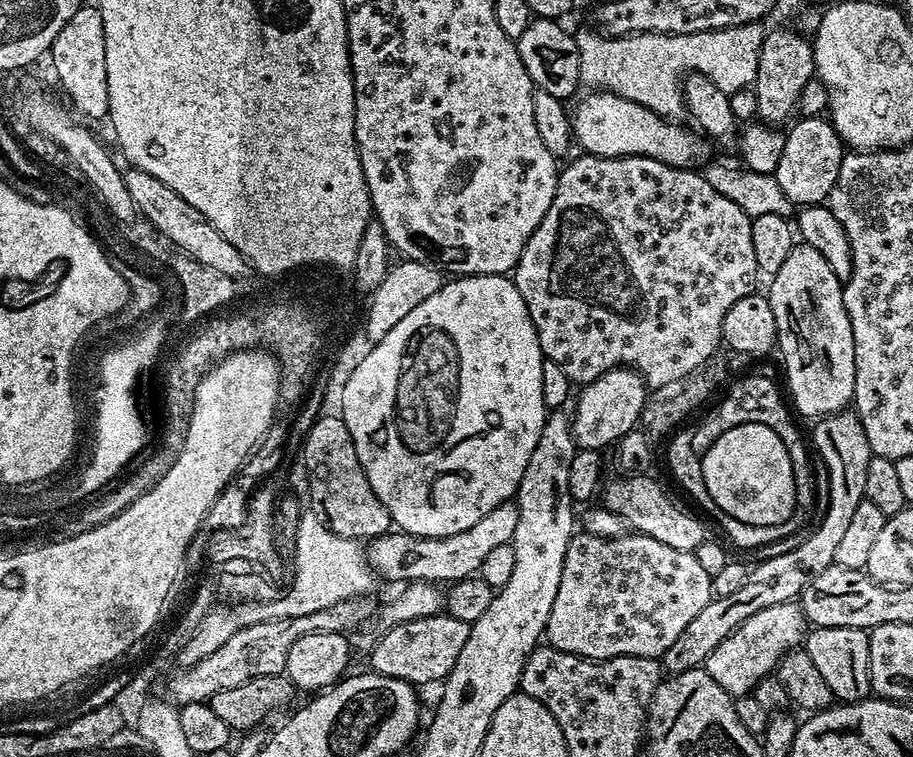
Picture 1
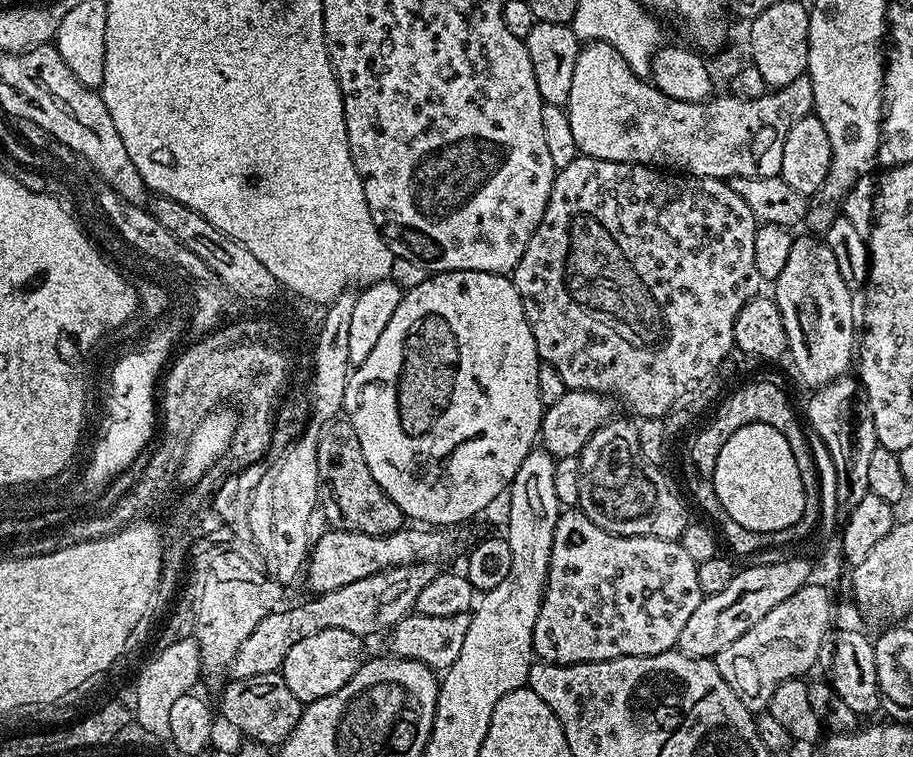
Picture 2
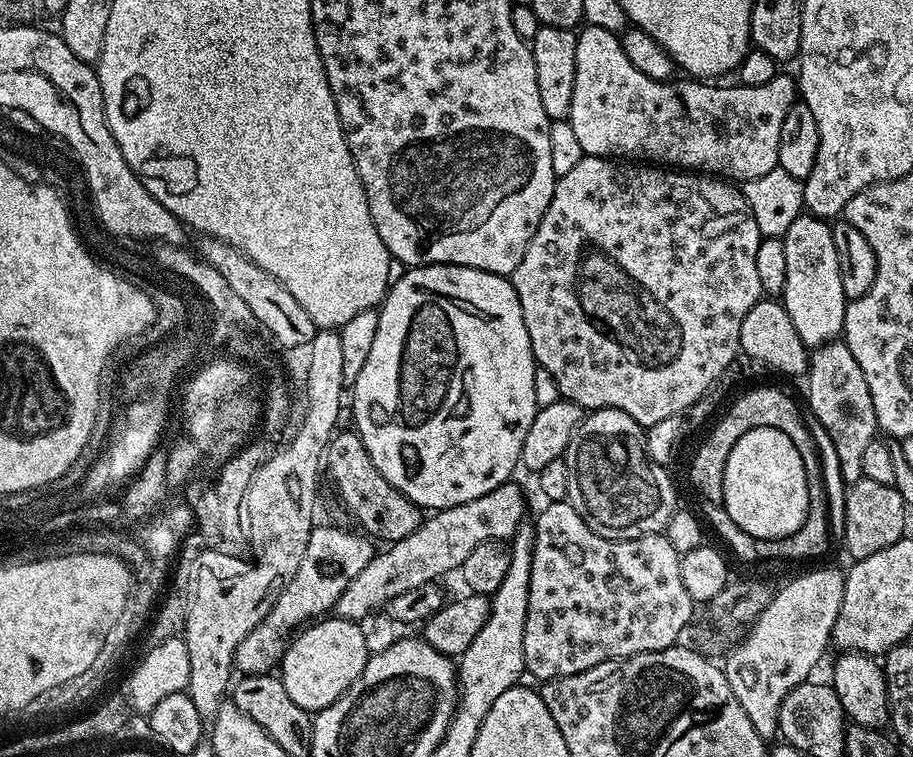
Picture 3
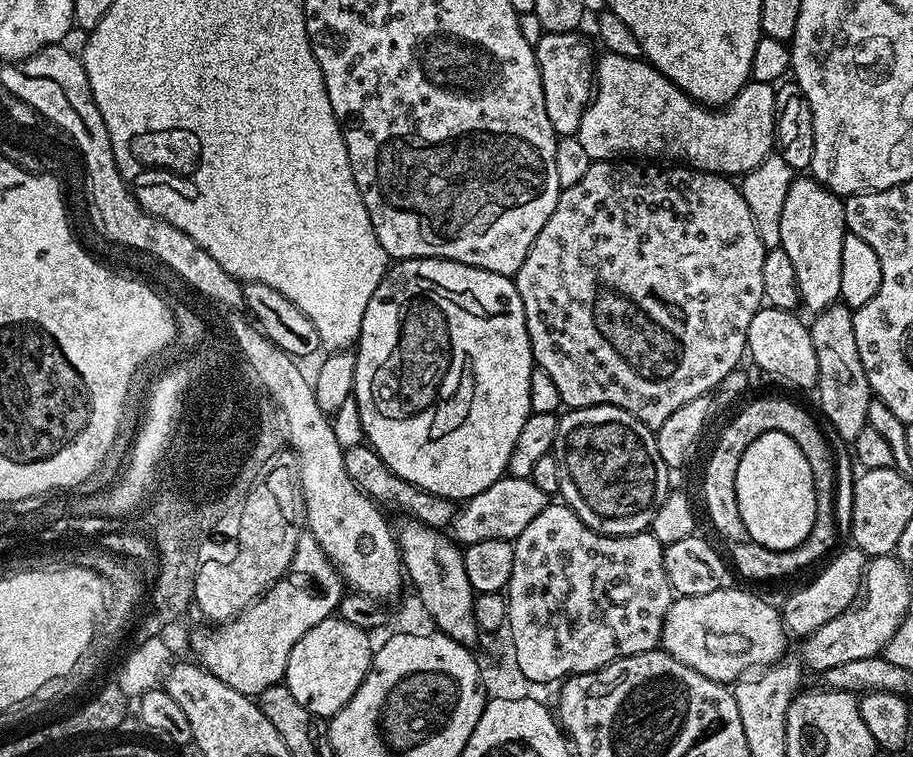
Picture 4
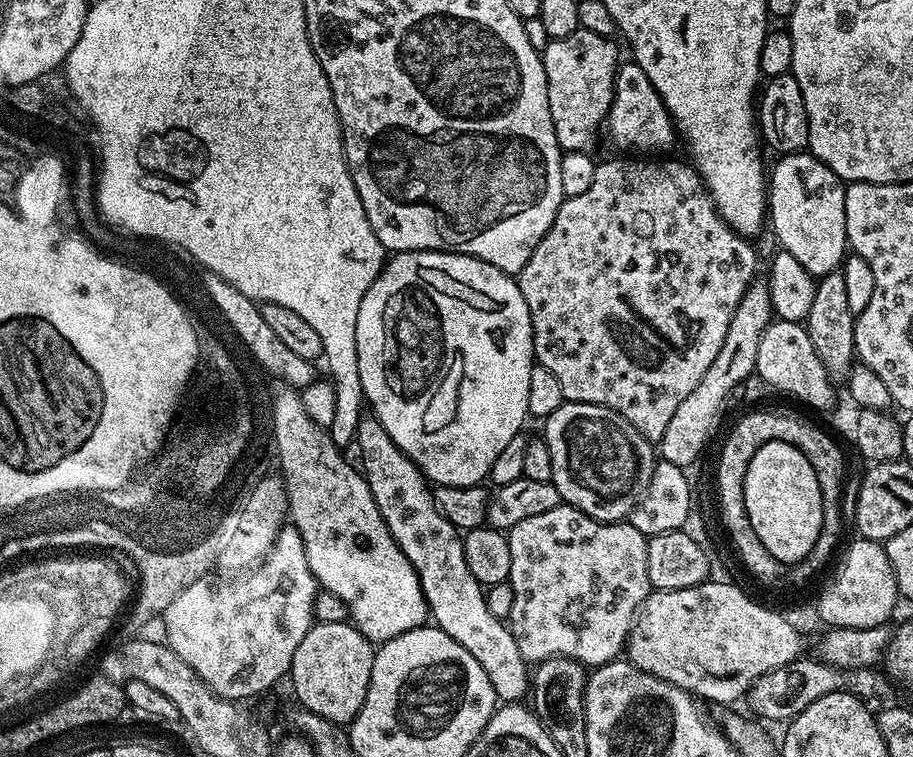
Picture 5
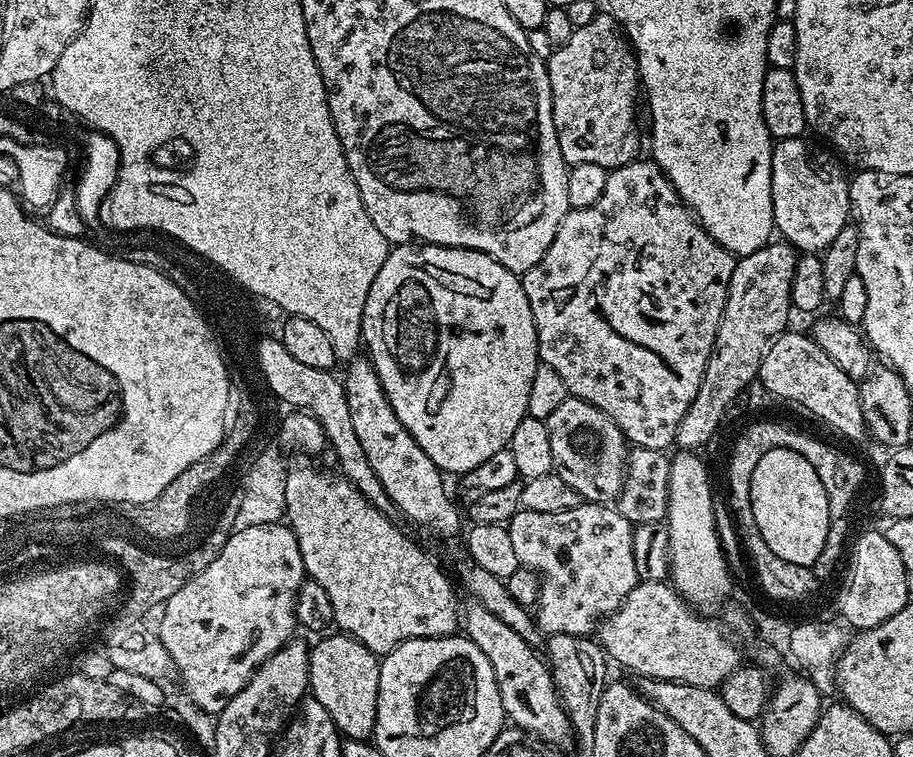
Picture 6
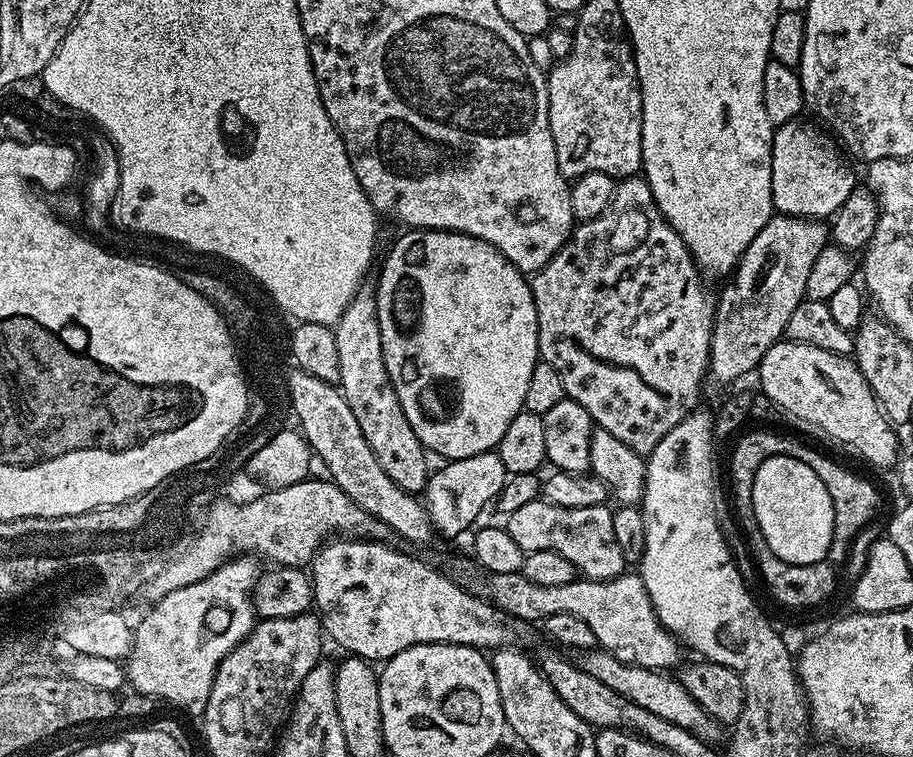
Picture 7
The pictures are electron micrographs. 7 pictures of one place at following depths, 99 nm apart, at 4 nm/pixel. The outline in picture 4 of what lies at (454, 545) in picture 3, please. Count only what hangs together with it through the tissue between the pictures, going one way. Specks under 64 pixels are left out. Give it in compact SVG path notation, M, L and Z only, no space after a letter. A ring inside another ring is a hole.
M505 474L490 486L486 486L486 490L482 490L482 494L474 494L457 507L456 516L450 525L450 535L461 546L467 546L474 542L486 542L486 538L514 542L518 538L518 534L522 534L522 530L526 530L526 526L530 526L530 522L534 522L534 518L538 518L538 514L542 514L542 510L548 507L549 503L549 493L538 490L538 486L534 486L531 478L514 478Z

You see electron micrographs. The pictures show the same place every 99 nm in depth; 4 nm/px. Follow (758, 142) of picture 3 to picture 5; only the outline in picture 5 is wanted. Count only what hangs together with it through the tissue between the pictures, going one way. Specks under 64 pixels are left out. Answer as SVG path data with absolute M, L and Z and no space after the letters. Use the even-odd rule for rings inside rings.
M634 62L621 63L616 72L615 90L612 94L611 110L606 121L606 134L622 150L630 150L632 154L648 154L654 150L656 154L664 154L672 143L677 143L678 133L672 122L672 116L666 110L662 98L650 78L646 78L646 70Z

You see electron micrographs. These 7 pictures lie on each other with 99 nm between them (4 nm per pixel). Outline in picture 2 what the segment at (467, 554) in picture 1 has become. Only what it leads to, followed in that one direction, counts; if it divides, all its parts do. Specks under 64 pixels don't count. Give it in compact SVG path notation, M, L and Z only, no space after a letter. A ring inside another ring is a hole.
M405 526L389 536L371 536L357 532L337 532L324 530L320 537L315 537L310 548L310 555L306 561L306 576L313 593L333 592L342 586L350 586L350 582L358 582L358 578L370 578L387 568L405 568L408 564L431 564L441 562L448 556L448 551L456 544L456 536L452 530L437 530L432 526Z

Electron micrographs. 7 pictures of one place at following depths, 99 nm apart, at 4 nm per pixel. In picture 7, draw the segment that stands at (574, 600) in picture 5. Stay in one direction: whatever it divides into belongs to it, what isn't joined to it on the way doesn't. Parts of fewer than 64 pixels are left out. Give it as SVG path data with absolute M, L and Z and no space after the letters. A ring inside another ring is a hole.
M543 498L534 502L529 502L527 506L522 506L519 510L507 513L506 527L510 538L518 542L518 546L525 554L537 552L538 550L555 550L575 566L577 573L581 577L590 580L613 580L615 576L621 575L625 571L626 563L623 558L622 547L618 544L618 537L615 533L613 509L608 504L598 506L554 506Z

